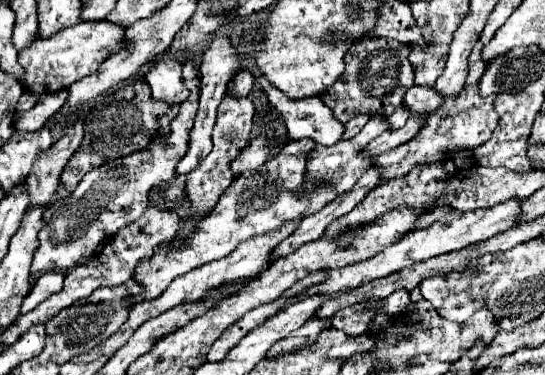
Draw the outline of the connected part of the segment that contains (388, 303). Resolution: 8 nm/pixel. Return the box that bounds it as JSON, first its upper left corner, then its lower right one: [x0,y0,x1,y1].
[380,290,412,314]

